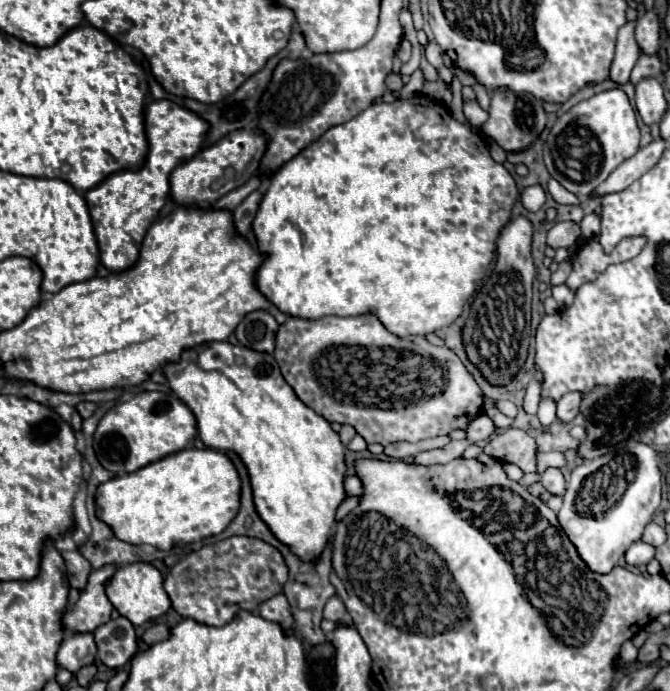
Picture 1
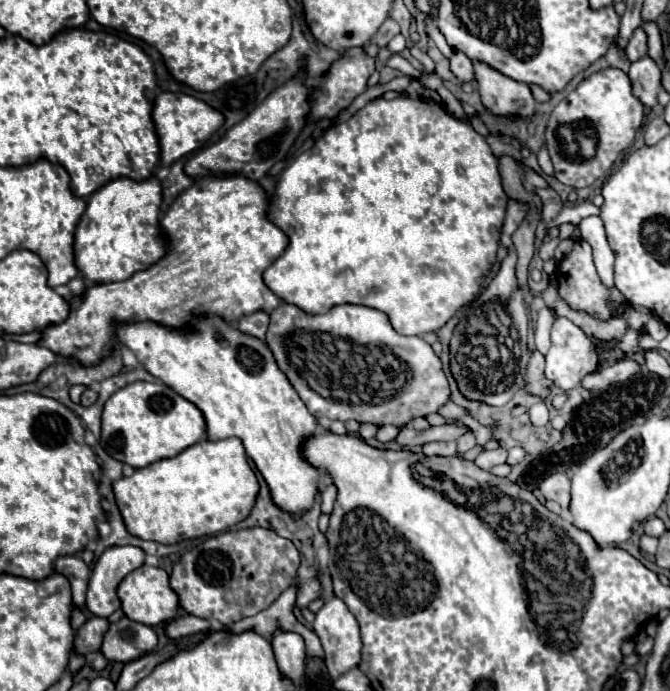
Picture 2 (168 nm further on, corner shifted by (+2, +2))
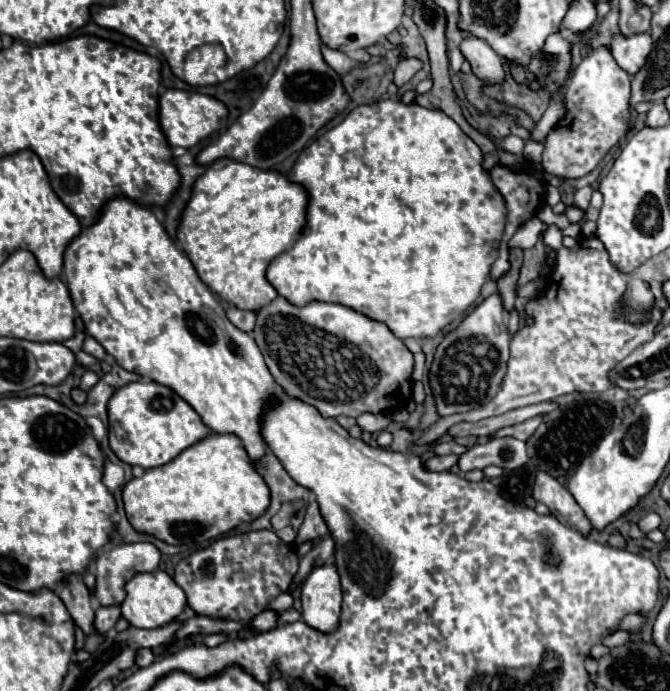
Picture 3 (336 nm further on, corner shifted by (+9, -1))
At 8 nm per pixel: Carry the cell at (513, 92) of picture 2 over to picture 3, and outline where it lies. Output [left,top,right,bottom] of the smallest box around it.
[460,38,506,84]

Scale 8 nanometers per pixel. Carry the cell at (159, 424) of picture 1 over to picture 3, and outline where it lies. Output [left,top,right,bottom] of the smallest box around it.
[108,382,210,468]

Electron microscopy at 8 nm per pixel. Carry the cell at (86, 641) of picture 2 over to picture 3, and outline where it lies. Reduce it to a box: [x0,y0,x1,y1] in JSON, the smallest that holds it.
[94,606,120,634]

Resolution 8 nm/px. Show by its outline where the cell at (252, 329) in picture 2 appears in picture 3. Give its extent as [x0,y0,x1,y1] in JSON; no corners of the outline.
[226,308,256,332]

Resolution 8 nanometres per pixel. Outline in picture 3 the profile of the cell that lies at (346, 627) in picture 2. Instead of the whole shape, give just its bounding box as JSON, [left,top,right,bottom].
[302,564,342,634]

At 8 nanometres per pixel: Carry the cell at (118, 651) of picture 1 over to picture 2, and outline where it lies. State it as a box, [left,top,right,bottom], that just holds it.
[101,617,157,663]

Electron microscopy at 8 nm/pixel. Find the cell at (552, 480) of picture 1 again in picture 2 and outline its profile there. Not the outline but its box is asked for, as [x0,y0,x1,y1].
[539,473,571,509]

